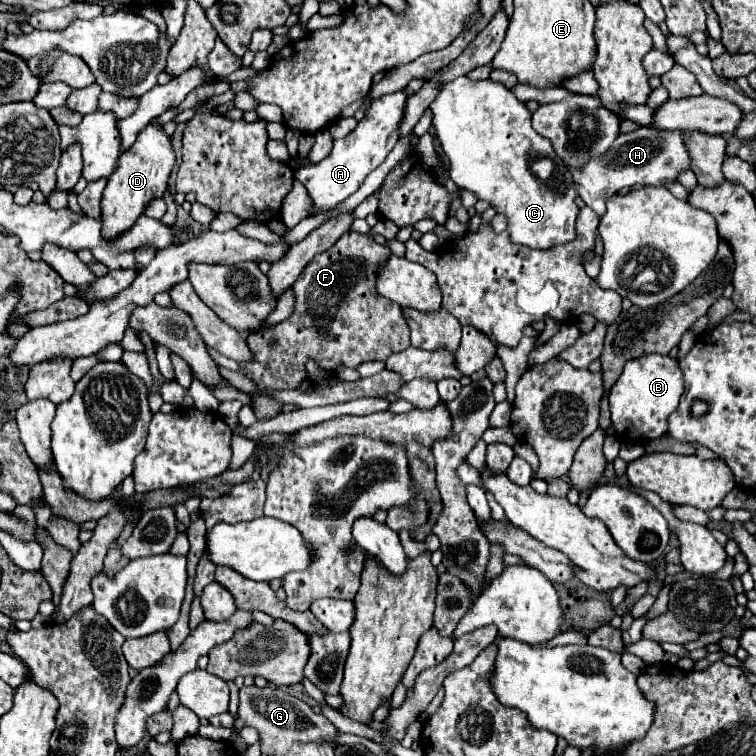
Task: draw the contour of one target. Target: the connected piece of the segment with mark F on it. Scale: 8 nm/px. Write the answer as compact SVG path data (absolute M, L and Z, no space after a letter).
M346 231L334 247L316 255L304 267L298 281L292 285L296 295L296 307L292 317L270 329L250 333L250 337L246 339L250 349L254 351L254 363L246 363L242 367L252 375L252 379L262 391L296 389L304 379L308 379L306 367L304 367L308 359L318 361L320 367L328 371L334 371L338 365L358 367L360 363L366 363L366 361L386 361L390 355L410 347L410 327L402 307L392 301L386 301L386 297L382 297L376 291L376 277L382 265L386 265L386 261L390 259L390 255L392 251L388 245L378 245L368 235Z

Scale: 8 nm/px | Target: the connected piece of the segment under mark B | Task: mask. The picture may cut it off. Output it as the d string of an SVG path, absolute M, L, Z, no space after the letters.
M660 353L630 359L610 389L610 411L618 439L646 443L650 439L662 437L668 429L666 419L678 407L682 393L684 377L676 359Z

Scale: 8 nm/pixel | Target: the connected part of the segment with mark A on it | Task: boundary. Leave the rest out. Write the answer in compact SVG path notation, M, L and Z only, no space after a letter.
M404 89L372 99L368 109L366 109L364 119L358 121L356 129L350 135L346 135L344 139L334 141L332 153L326 159L322 159L316 165L310 163L308 167L302 167L294 173L296 179L300 179L300 183L308 189L310 197L314 199L316 213L328 211L328 209L336 207L340 201L344 201L346 197L350 197L354 191L358 191L358 187L364 183L364 179L378 165L384 163L388 153L402 139L400 123L404 119L406 99L408 99L408 93Z

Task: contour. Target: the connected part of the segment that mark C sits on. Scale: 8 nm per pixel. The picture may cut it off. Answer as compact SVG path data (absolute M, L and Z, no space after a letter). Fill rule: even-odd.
M458 77L450 83L444 83L440 95L430 105L434 113L434 127L438 131L440 145L450 161L450 179L462 187L472 191L480 201L486 201L496 213L506 217L506 231L510 233L510 241L516 245L526 245L532 249L550 249L554 245L564 245L574 241L576 237L576 215L580 207L576 205L578 191L572 179L572 173L560 159L554 159L554 149L550 141L542 139L530 125L532 113L526 103L518 101L510 89L490 79L484 81L468 81L466 77ZM552 157L554 171L542 181L538 179L530 165L536 159Z

